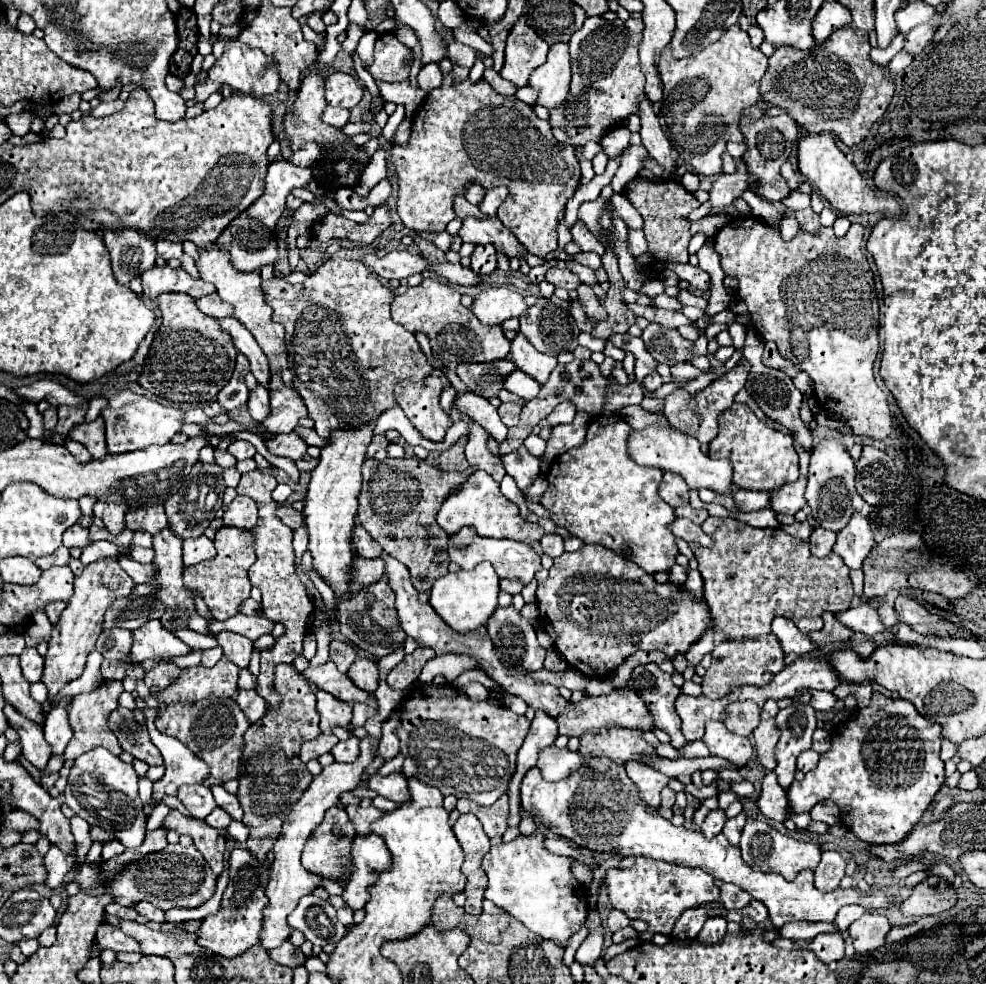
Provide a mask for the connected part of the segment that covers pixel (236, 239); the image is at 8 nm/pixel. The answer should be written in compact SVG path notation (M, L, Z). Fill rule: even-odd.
M280 154L276 156L276 160L270 162L268 174L266 174L266 192L262 194L262 198L258 198L258 202L254 202L254 206L246 208L240 216L236 216L216 240L218 248L230 256L230 262L236 270L254 272L268 264L276 266L276 262L278 262L276 224L286 208L286 196L292 192L292 188L308 186L308 182L312 178L314 178L312 168L298 168L290 162L284 162Z

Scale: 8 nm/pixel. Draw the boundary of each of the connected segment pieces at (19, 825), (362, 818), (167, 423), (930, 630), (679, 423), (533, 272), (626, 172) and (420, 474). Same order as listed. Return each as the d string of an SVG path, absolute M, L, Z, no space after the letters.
M14 810L14 814L6 814L4 816L4 826L8 830L16 830L16 832L26 832L26 830L40 830L38 822L34 816L22 812L22 810Z
M344 806L344 808L346 808L350 822L356 828L356 836L370 834L370 822L374 822L374 818L382 816L382 810L378 810L374 806L368 806L368 808L362 808L362 806Z
M130 388L120 392L106 392L108 408L102 410L106 422L106 446L108 454L124 454L132 450L142 450L152 444L168 444L174 434L178 434L184 426L184 408L164 406L158 400L138 394Z
M898 596L894 602L894 608L898 612L900 622L908 624L912 630L916 630L918 634L924 636L954 636L956 634L956 626L942 620L936 614L930 614L924 606L920 606L916 600L908 598L908 596Z
M740 362L740 364L738 364L736 368L732 368L728 374L724 374L724 376L718 378L718 380L714 380L714 382L712 382L710 386L706 386L704 390L696 392L696 394L694 394L694 398L696 398L696 402L698 402L698 410L696 410L696 412L686 410L686 398L690 396L688 392L684 392L684 390L672 392L672 394L665 398L664 416L670 420L670 424L672 424L676 430L680 430L680 432L686 434L686 436L696 438L696 440L702 442L702 444L714 440L716 434L718 434L718 418L720 418L720 414L722 414L724 410L728 410L728 408L732 406L736 392L744 388L748 370L750 370L750 364L748 364L748 362Z
M554 258L550 260L545 265L540 265L531 268L528 278L532 284L538 285L544 278L547 270L549 270L551 267L555 267L559 259Z
M628 146L626 148L626 154L622 156L620 168L610 183L614 188L614 194L620 194L624 190L624 186L638 176L646 158L648 158L648 152L644 146Z
M368 458L362 466L362 490L358 496L358 522L380 542L382 550L404 562L410 570L412 584L418 592L428 592L436 578L448 574L448 534L436 524L440 504L450 496L454 484L465 482L478 471L470 466L466 472L442 472L418 458Z

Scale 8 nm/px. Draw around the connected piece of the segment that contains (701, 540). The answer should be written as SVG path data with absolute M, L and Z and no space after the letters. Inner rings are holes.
M676 518L672 524L670 524L670 530L676 538L682 538L686 540L688 544L690 542L696 542L700 546L712 546L712 538L708 534L704 534L704 530L694 524L692 520L686 520L686 518Z

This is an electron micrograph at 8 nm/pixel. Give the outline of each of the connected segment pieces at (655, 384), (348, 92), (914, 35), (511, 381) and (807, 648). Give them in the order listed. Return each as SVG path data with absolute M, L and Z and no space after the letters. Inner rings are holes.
M650 372L650 374L642 380L642 384L644 384L644 388L646 388L648 392L656 392L656 390L664 384L664 380L662 380L662 376L660 376L658 372Z
M332 72L326 76L326 100L330 106L354 108L362 100L362 88L356 84L354 76L344 72Z
M916 26L916 28L912 28L906 34L906 40L904 40L904 48L902 50L908 52L908 54L912 54L912 56L916 56L930 42L930 38L932 38L934 32L936 30L932 26Z
M514 370L510 374L510 378L506 378L504 388L510 390L510 392L514 392L514 394L518 394L520 398L524 398L528 402L528 400L536 398L536 394L540 392L542 384L538 384L530 374L526 374L522 370Z
M778 616L778 618L774 618L772 626L776 628L776 636L778 636L778 640L782 644L782 650L786 654L796 652L798 656L802 656L802 654L810 654L810 652L814 652L814 654L820 652L820 650L814 650L808 636L802 634L792 620L788 620L784 616Z

